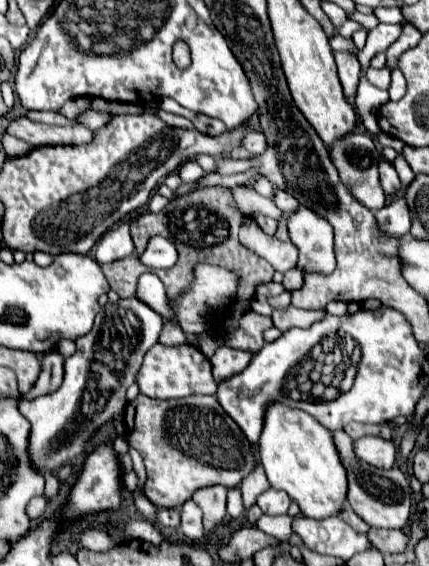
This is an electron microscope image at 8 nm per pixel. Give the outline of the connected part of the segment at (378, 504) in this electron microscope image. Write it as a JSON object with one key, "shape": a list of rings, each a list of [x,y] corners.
{"shape":[[[338,430],[336,434],[332,434],[332,438],[334,438],[336,450],[340,454],[342,466],[346,468],[346,476],[348,476],[346,500],[348,500],[350,508],[370,526],[404,528],[412,514],[410,480],[398,468],[394,468],[394,472],[390,472],[390,470],[374,468],[374,466],[358,460],[358,456],[354,456],[354,440],[344,430]]]}

